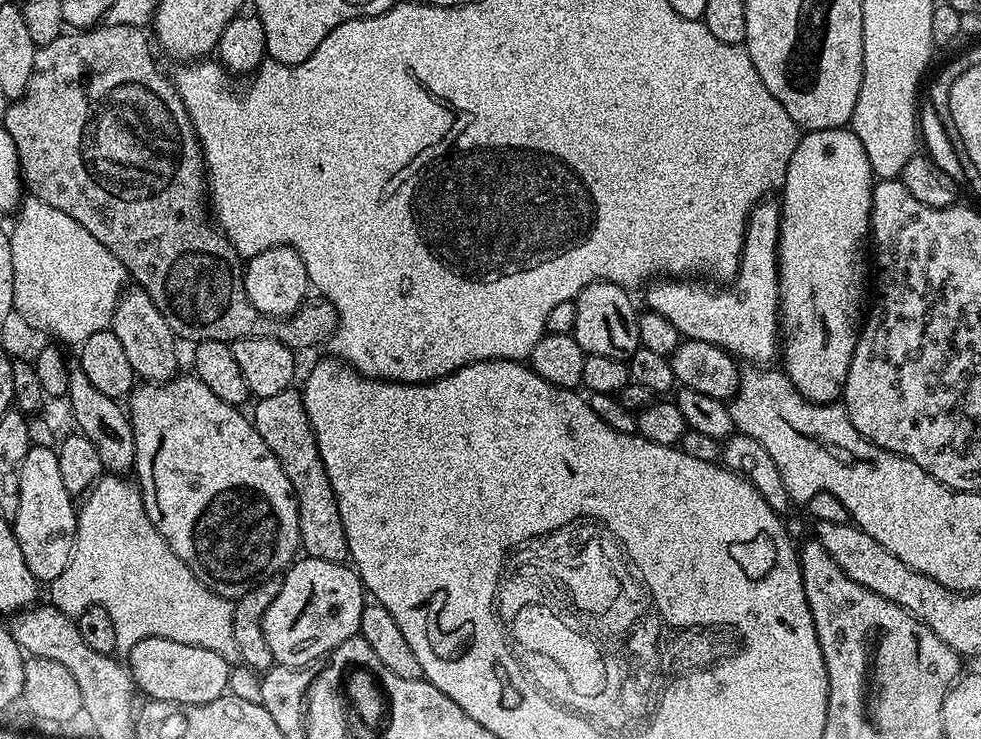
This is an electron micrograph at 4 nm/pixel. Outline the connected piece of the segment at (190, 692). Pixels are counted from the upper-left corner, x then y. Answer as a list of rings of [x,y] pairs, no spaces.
[[[146,638],[138,642],[126,654],[126,667],[132,677],[133,685],[153,700],[165,700],[171,704],[205,704],[214,698],[225,695],[228,689],[229,661],[214,650],[206,650],[201,644],[183,644],[170,638]]]

